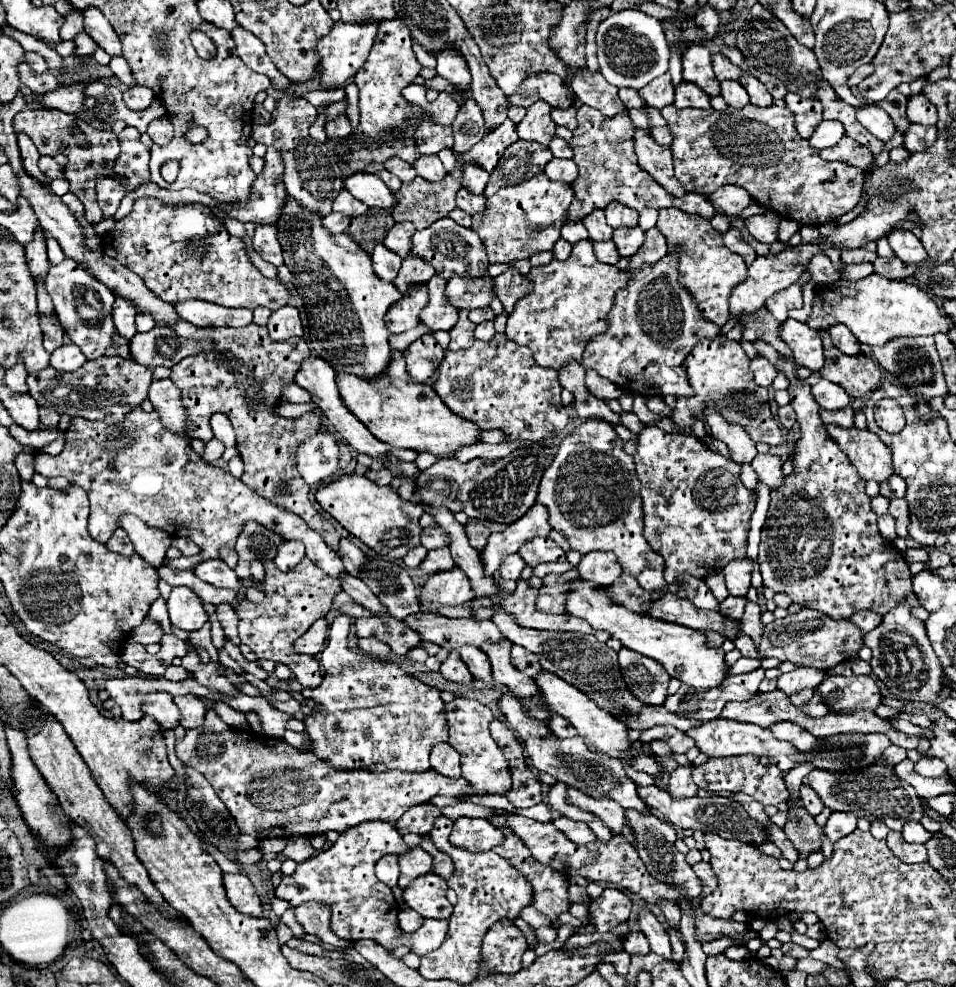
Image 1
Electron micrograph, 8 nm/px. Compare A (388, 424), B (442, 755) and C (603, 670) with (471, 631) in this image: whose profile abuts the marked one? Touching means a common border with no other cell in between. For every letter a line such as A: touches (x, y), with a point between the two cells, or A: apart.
A: apart
B: apart
C: touches (498, 628)

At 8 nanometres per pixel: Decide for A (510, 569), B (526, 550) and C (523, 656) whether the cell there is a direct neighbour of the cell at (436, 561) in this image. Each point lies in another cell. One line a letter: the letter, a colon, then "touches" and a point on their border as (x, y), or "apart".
A: apart
B: apart
C: apart

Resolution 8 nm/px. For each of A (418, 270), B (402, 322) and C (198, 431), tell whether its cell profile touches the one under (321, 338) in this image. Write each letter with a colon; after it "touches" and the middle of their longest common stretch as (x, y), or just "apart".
A: touches (396, 288)
B: touches (386, 313)
C: touches (310, 347)

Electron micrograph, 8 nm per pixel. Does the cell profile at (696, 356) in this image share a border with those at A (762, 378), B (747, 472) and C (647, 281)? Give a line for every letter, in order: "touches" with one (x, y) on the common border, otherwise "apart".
A: touches (753, 377)
B: apart
C: touches (684, 367)

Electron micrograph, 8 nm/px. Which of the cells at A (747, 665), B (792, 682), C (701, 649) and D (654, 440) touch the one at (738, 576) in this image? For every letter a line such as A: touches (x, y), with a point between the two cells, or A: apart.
A: apart
B: apart
C: apart
D: touches (733, 560)

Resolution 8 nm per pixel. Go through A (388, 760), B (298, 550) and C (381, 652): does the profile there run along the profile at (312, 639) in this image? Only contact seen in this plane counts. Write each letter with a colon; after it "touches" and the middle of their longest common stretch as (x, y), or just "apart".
A: touches (327, 639)
B: apart
C: apart

